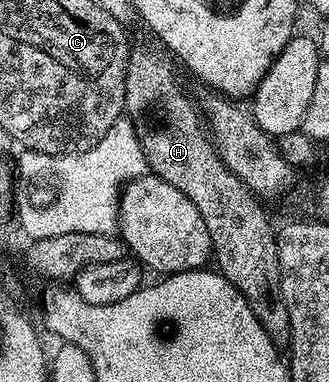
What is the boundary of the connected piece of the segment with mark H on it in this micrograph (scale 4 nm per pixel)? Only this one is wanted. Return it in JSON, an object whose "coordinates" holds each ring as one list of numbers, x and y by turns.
{"coordinates":[[132,47,127,57,123,106,143,146,147,167,154,175,169,182,169,186,177,186,177,190,181,190,181,194,185,194,185,198,189,198,193,206,197,206,209,230,213,260,214,263,219,263,216,264,217,271,247,299,247,305,251,307,253,314,257,314,257,322,261,322,271,341,276,346,286,345,290,341,291,331,289,330,289,310,285,310,283,295,279,292,276,229,274,227,271,229,271,224,267,221,267,212,259,205,262,204,260,197,251,192,249,186,245,186,245,182,241,182,241,178,237,178,237,174,233,174,233,170,219,156,200,105,196,97,194,100,183,89,183,84,175,73,176,65,172,57,162,51,159,52,154,52,151,48]]}

